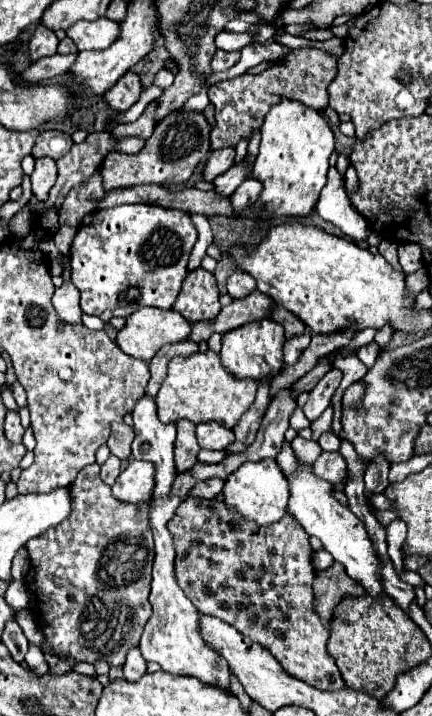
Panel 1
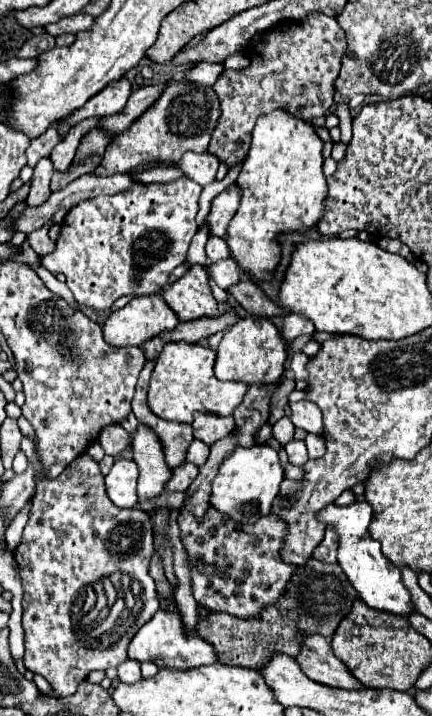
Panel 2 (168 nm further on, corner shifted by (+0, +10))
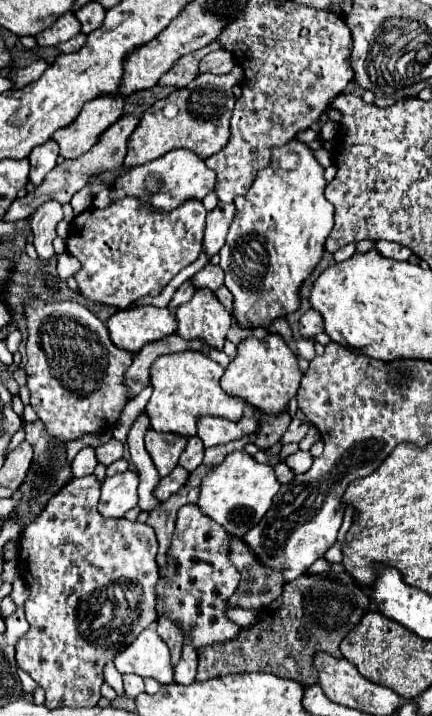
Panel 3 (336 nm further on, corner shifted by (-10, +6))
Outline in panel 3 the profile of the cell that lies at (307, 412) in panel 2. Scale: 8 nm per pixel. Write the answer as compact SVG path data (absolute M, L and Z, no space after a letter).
M294 418L292 422L290 422L290 426L288 426L288 430L284 432L284 436L280 438L280 444L298 444L304 436L306 436L306 432L308 432L308 424L306 422L302 422L302 420L298 420L298 418Z

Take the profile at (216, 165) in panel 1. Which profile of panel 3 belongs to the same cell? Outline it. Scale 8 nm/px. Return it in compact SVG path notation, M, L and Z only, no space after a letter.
M172 150L152 162L140 164L130 168L128 172L116 176L112 180L112 202L118 202L124 196L132 196L132 198L140 198L140 202L144 202L146 206L152 206L152 210L174 210L176 206L182 206L182 202L186 200L202 200L206 194L210 194L214 190L216 184L216 174L214 170L210 170L204 160L196 154L192 154L190 150Z

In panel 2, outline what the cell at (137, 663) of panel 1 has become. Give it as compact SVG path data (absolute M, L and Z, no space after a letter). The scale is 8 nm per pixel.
M126 660L118 666L118 678L126 684L134 684L142 678L142 672L140 672L140 662L134 662L134 660Z

